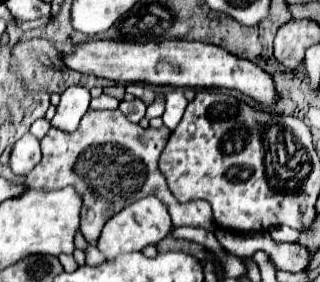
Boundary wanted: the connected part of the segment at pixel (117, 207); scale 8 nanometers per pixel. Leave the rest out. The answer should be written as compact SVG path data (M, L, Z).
M89 109L77 131L65 133L51 127L47 135L41 139L43 159L35 169L27 173L27 187L41 191L57 191L63 187L73 187L81 199L81 233L85 239L95 245L103 225L117 215L121 209L131 203L155 195L169 209L173 227L189 225L203 227L207 231L215 231L213 213L209 203L203 199L193 199L189 203L179 203L167 187L165 177L159 171L159 155L169 141L171 131L167 127L143 129L139 123L131 123L119 109L113 111L95 111Z

